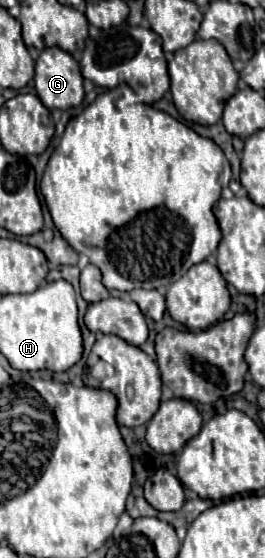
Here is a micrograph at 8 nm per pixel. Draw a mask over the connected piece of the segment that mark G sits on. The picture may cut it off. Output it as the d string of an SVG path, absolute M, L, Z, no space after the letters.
M57 46L41 52L35 62L33 81L37 96L49 110L67 110L83 102L85 92L79 64Z

